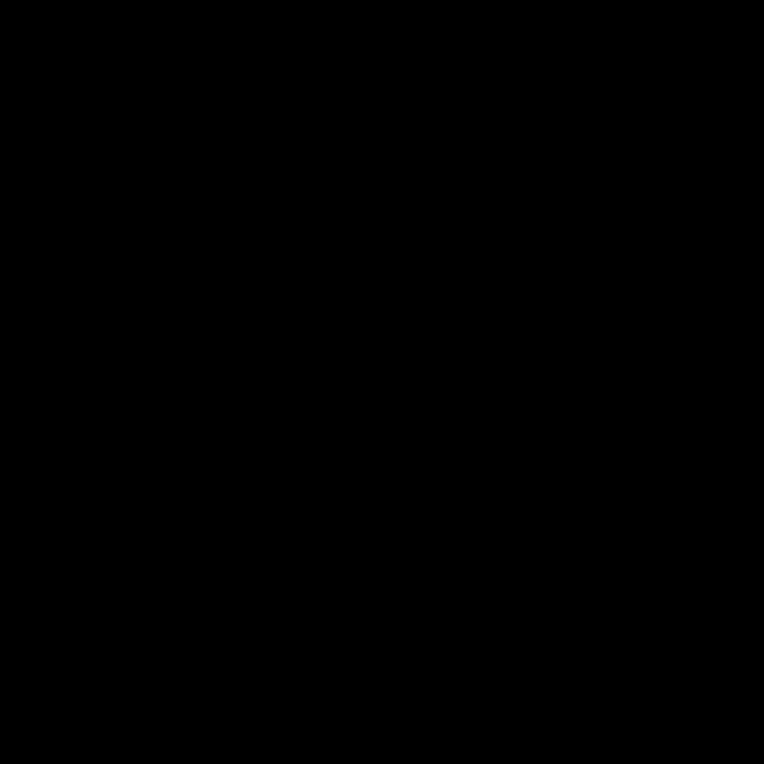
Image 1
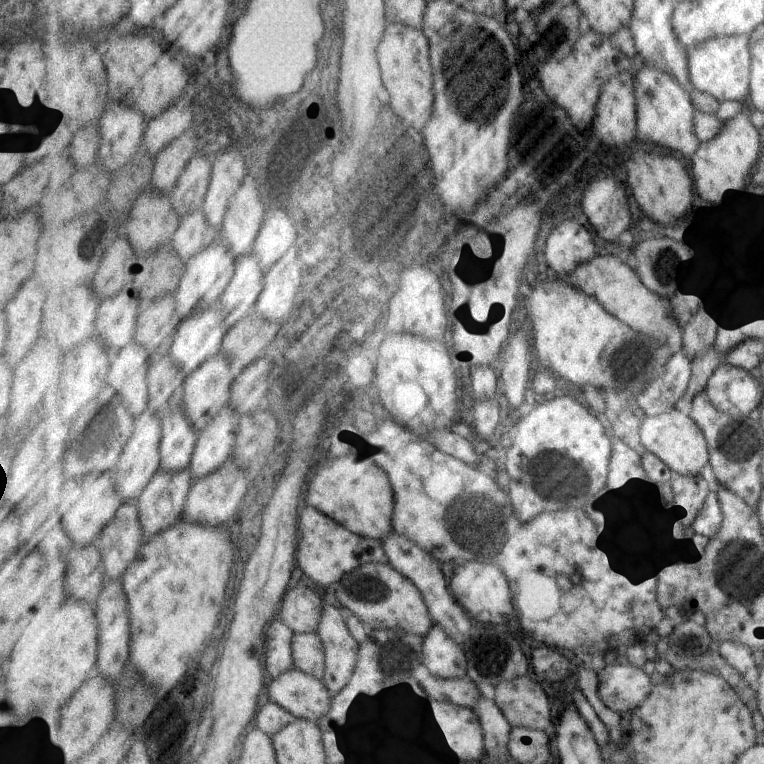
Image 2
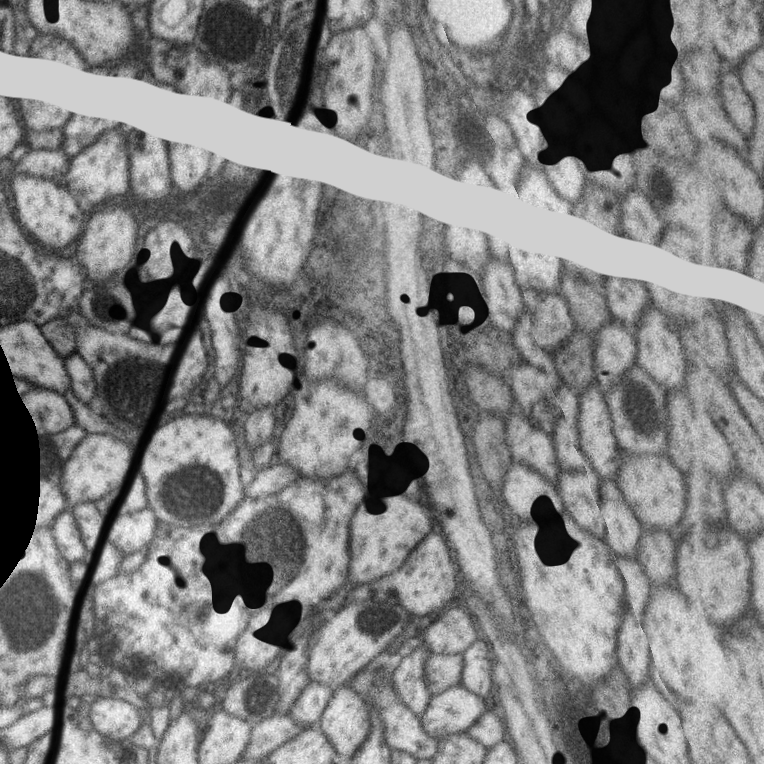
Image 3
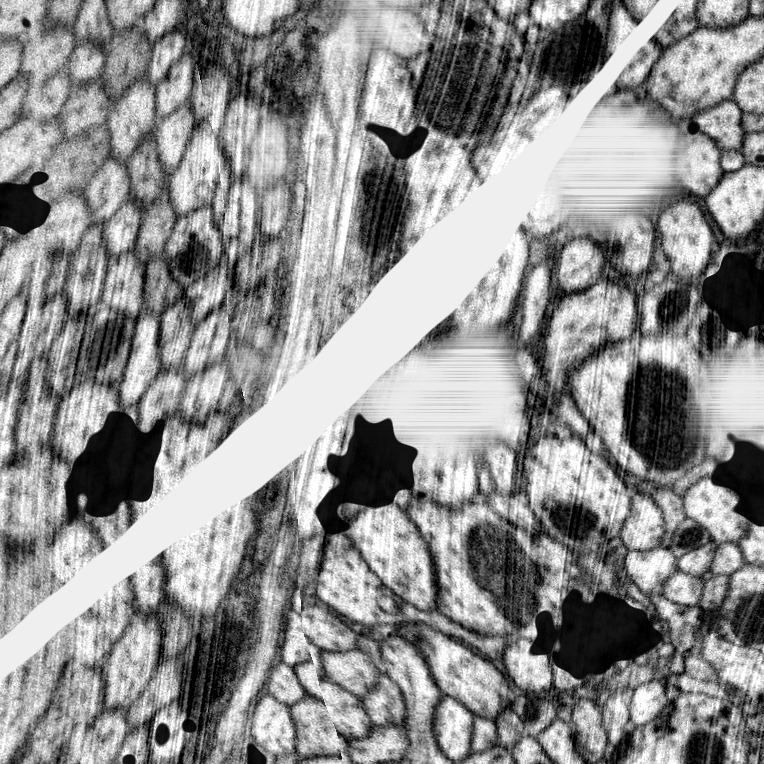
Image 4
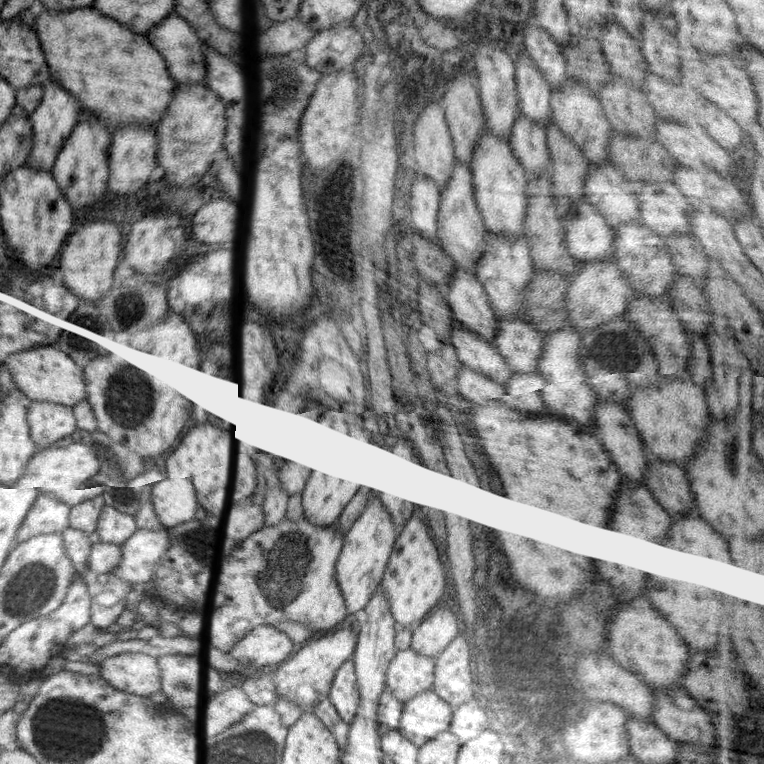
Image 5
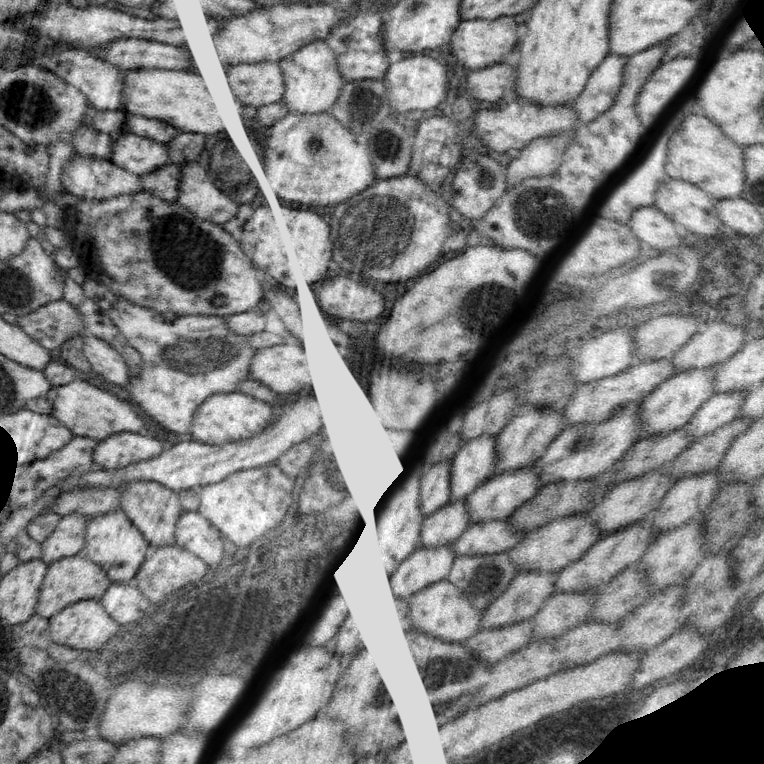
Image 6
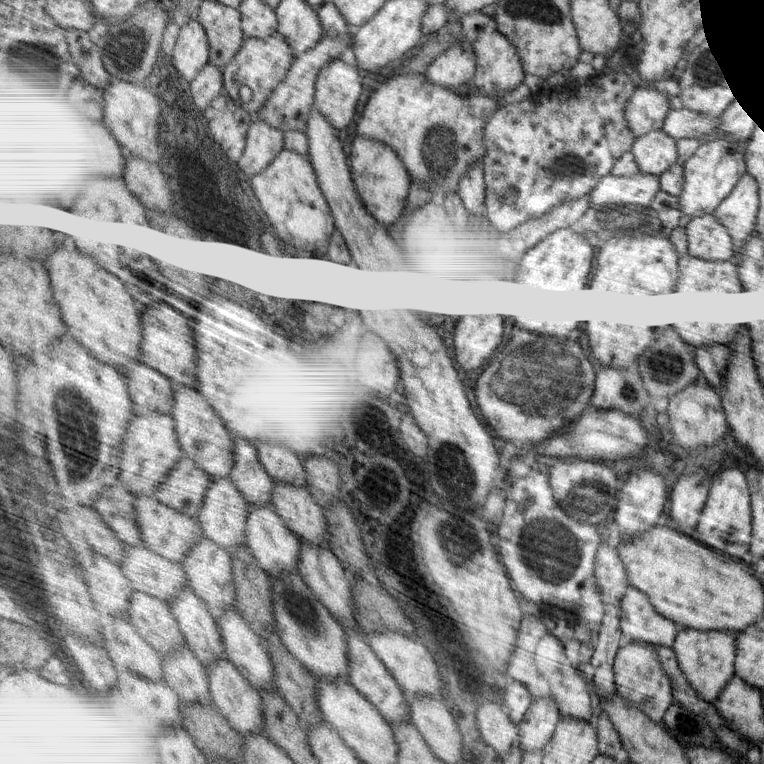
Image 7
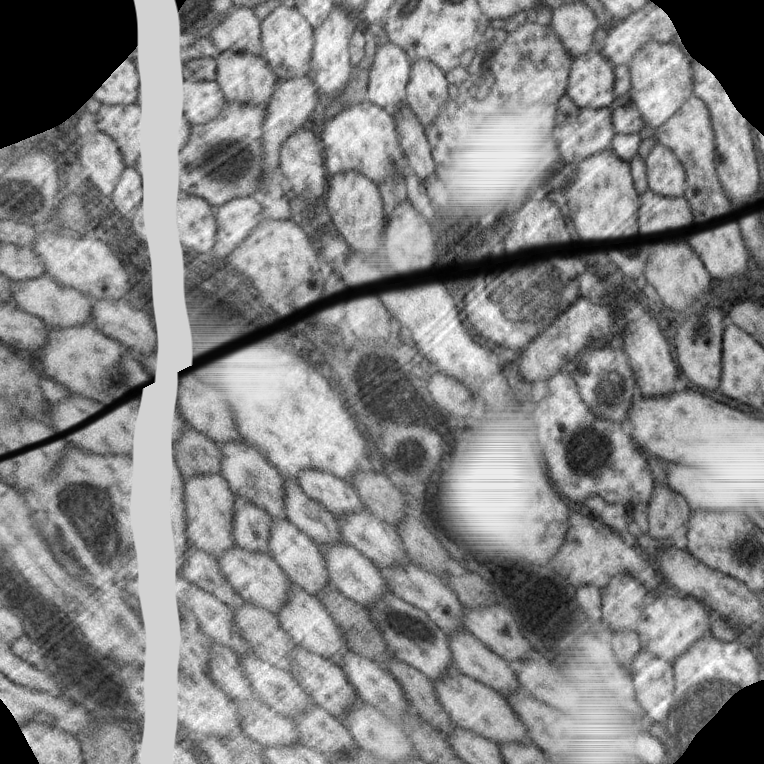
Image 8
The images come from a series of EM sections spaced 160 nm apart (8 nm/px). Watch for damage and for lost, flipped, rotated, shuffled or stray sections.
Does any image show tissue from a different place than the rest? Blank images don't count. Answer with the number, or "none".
none

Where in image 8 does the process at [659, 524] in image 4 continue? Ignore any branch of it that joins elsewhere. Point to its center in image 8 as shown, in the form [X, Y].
[591, 132]

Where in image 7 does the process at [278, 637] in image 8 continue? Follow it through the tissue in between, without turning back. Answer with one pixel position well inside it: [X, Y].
[149, 572]

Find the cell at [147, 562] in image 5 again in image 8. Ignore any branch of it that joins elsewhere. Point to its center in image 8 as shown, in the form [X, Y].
[574, 21]

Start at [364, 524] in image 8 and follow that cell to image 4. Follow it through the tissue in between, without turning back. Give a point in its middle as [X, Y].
[210, 342]

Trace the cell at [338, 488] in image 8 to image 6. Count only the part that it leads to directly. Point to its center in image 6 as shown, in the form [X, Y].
[435, 485]

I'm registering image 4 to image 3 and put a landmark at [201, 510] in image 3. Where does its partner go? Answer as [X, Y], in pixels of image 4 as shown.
[567, 535]

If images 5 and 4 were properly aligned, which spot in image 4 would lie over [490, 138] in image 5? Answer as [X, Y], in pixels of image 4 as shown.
[222, 112]

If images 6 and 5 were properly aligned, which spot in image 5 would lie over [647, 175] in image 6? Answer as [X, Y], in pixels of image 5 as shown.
[281, 39]

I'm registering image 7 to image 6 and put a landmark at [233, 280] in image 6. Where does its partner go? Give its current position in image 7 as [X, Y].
[521, 219]

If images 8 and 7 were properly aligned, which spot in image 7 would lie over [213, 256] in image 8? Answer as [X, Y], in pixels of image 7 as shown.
[241, 167]

